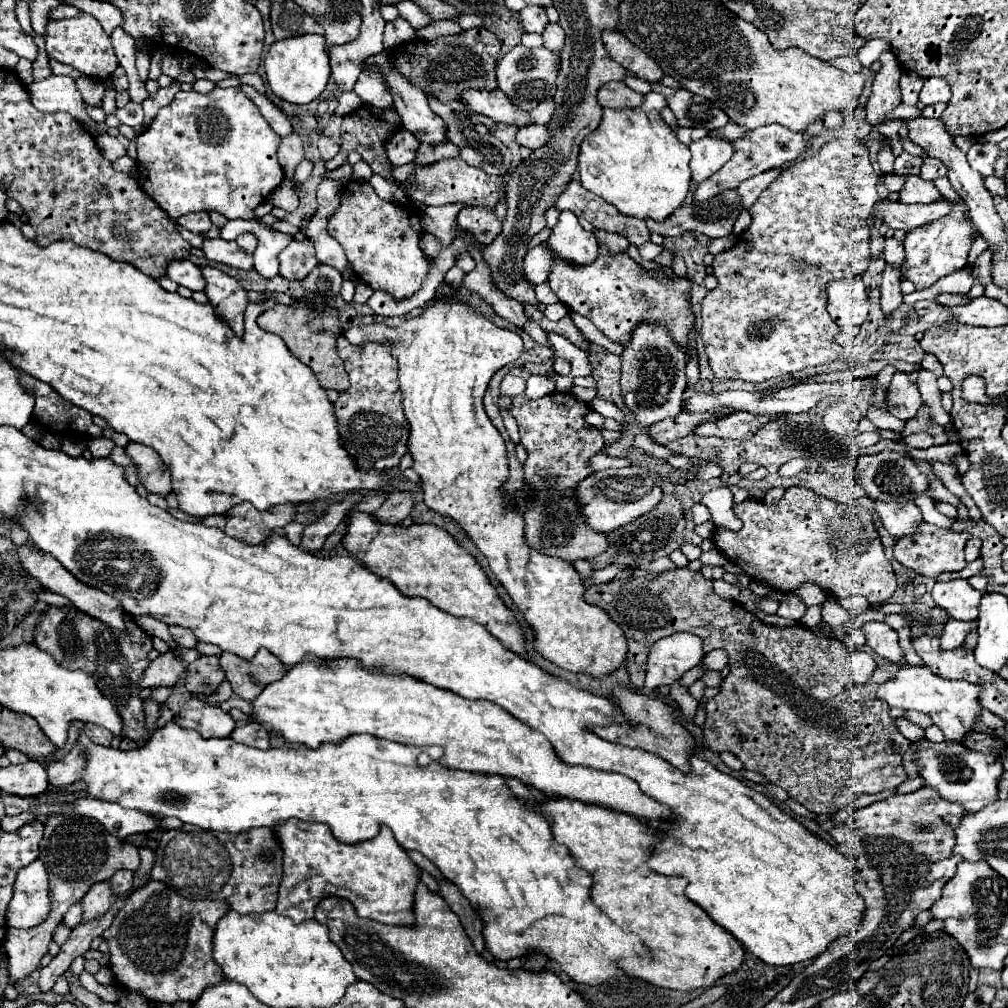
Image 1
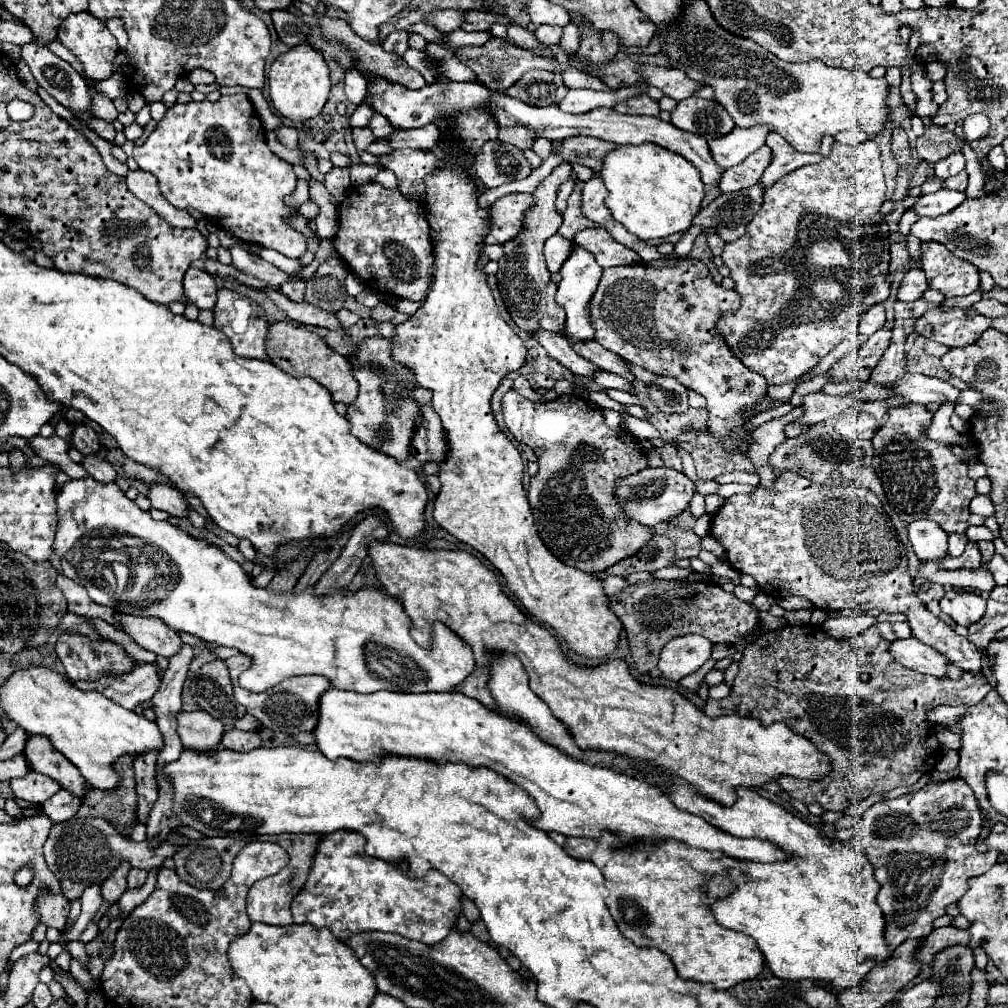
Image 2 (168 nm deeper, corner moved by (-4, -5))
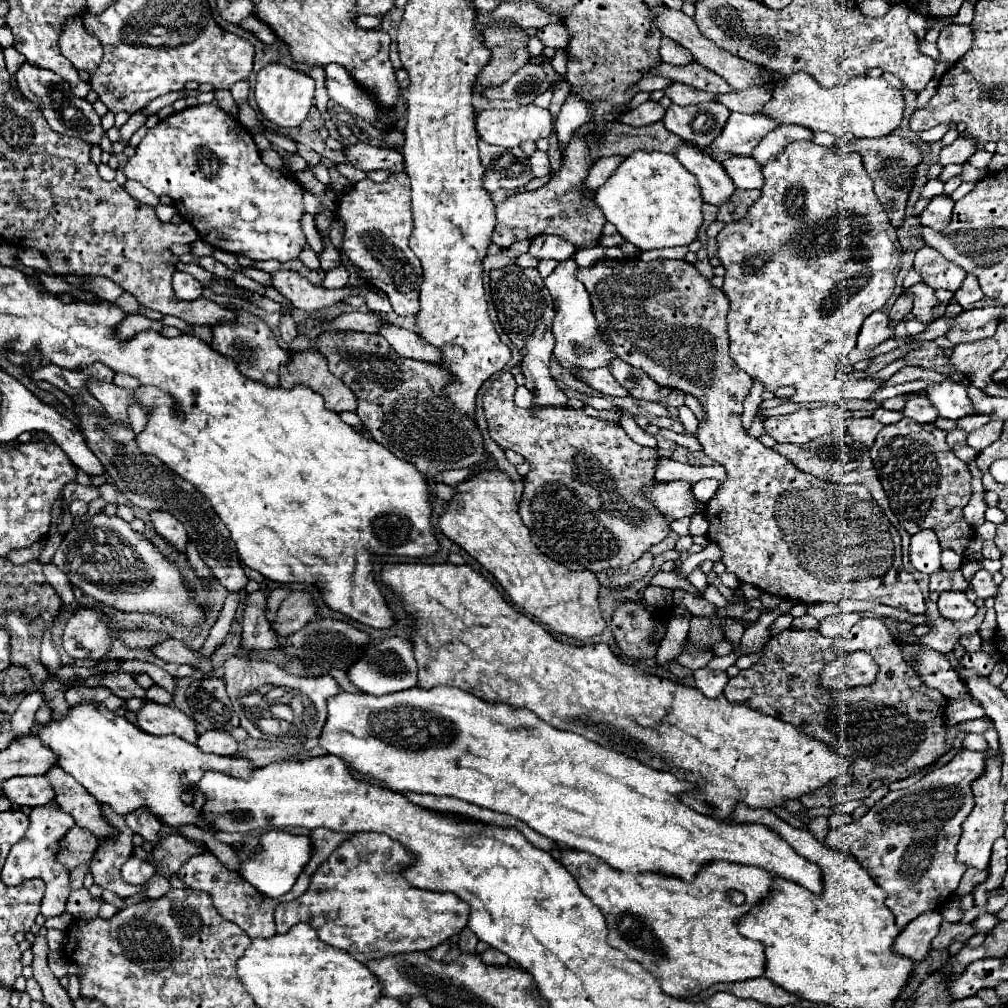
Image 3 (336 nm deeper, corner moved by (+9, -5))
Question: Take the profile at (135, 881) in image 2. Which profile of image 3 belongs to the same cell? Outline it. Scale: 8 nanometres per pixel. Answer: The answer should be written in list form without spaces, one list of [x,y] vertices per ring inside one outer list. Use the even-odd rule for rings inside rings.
[[[130,857],[124,865],[122,865],[122,879],[130,885],[142,885],[146,883],[152,875],[156,873],[156,869],[146,863],[144,859],[138,859],[138,857]]]

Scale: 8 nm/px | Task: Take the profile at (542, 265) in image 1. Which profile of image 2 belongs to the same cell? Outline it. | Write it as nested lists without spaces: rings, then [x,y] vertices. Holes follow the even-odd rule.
[[[559,233],[551,235],[547,241],[545,241],[545,249],[543,249],[543,255],[545,255],[545,263],[547,263],[547,269],[551,273],[557,273],[561,269],[561,265],[567,261],[567,257],[571,255],[575,243],[571,239],[565,239],[561,237]]]

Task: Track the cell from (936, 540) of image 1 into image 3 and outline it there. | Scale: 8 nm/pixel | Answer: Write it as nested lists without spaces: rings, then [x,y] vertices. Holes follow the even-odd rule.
[[[980,569],[974,573],[972,579],[968,579],[968,587],[980,597],[980,599],[986,599],[986,597],[996,597],[996,587],[994,587],[994,581],[992,581],[992,575],[986,571],[986,569]]]

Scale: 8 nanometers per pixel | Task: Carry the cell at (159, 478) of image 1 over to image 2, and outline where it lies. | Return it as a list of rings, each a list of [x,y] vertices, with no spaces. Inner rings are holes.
[[[149,487],[149,501],[151,501],[151,507],[153,509],[167,511],[171,517],[187,519],[187,503],[185,503],[183,495],[179,491],[171,491],[171,487]]]

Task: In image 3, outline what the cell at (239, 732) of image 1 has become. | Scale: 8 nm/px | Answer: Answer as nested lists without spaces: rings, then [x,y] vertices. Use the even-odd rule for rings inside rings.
[[[204,731],[196,745],[204,753],[216,753],[216,755],[234,755],[238,751],[238,741],[228,731]]]

